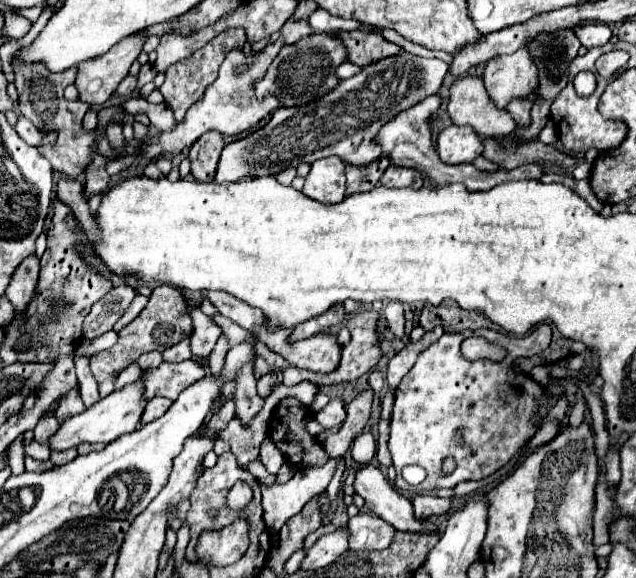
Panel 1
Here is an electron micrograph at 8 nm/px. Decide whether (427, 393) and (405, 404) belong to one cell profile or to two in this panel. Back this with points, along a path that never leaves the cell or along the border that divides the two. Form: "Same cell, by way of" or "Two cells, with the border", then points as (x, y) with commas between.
Same cell, by way of (416, 400)

